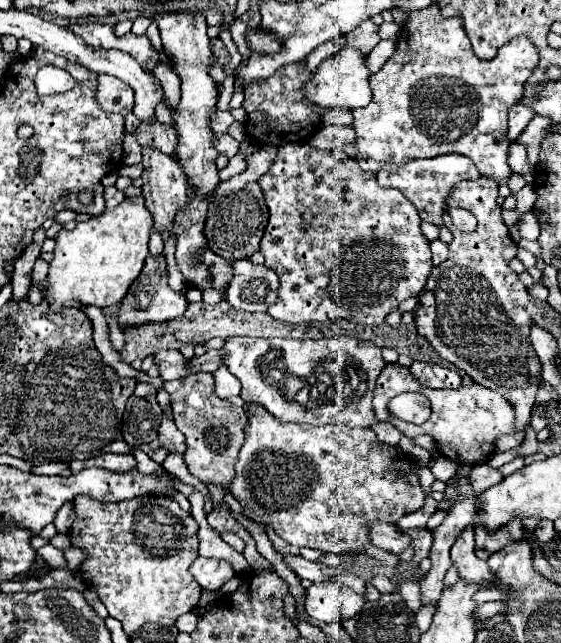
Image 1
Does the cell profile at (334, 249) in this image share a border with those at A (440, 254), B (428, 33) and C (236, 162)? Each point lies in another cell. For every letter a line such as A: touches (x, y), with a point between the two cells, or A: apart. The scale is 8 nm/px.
A: touches (430, 254)
B: touches (362, 168)
C: apart

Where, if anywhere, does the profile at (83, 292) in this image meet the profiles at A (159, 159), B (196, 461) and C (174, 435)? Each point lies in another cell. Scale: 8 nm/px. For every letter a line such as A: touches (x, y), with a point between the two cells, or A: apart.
A: touches (149, 211)
B: apart
C: apart

